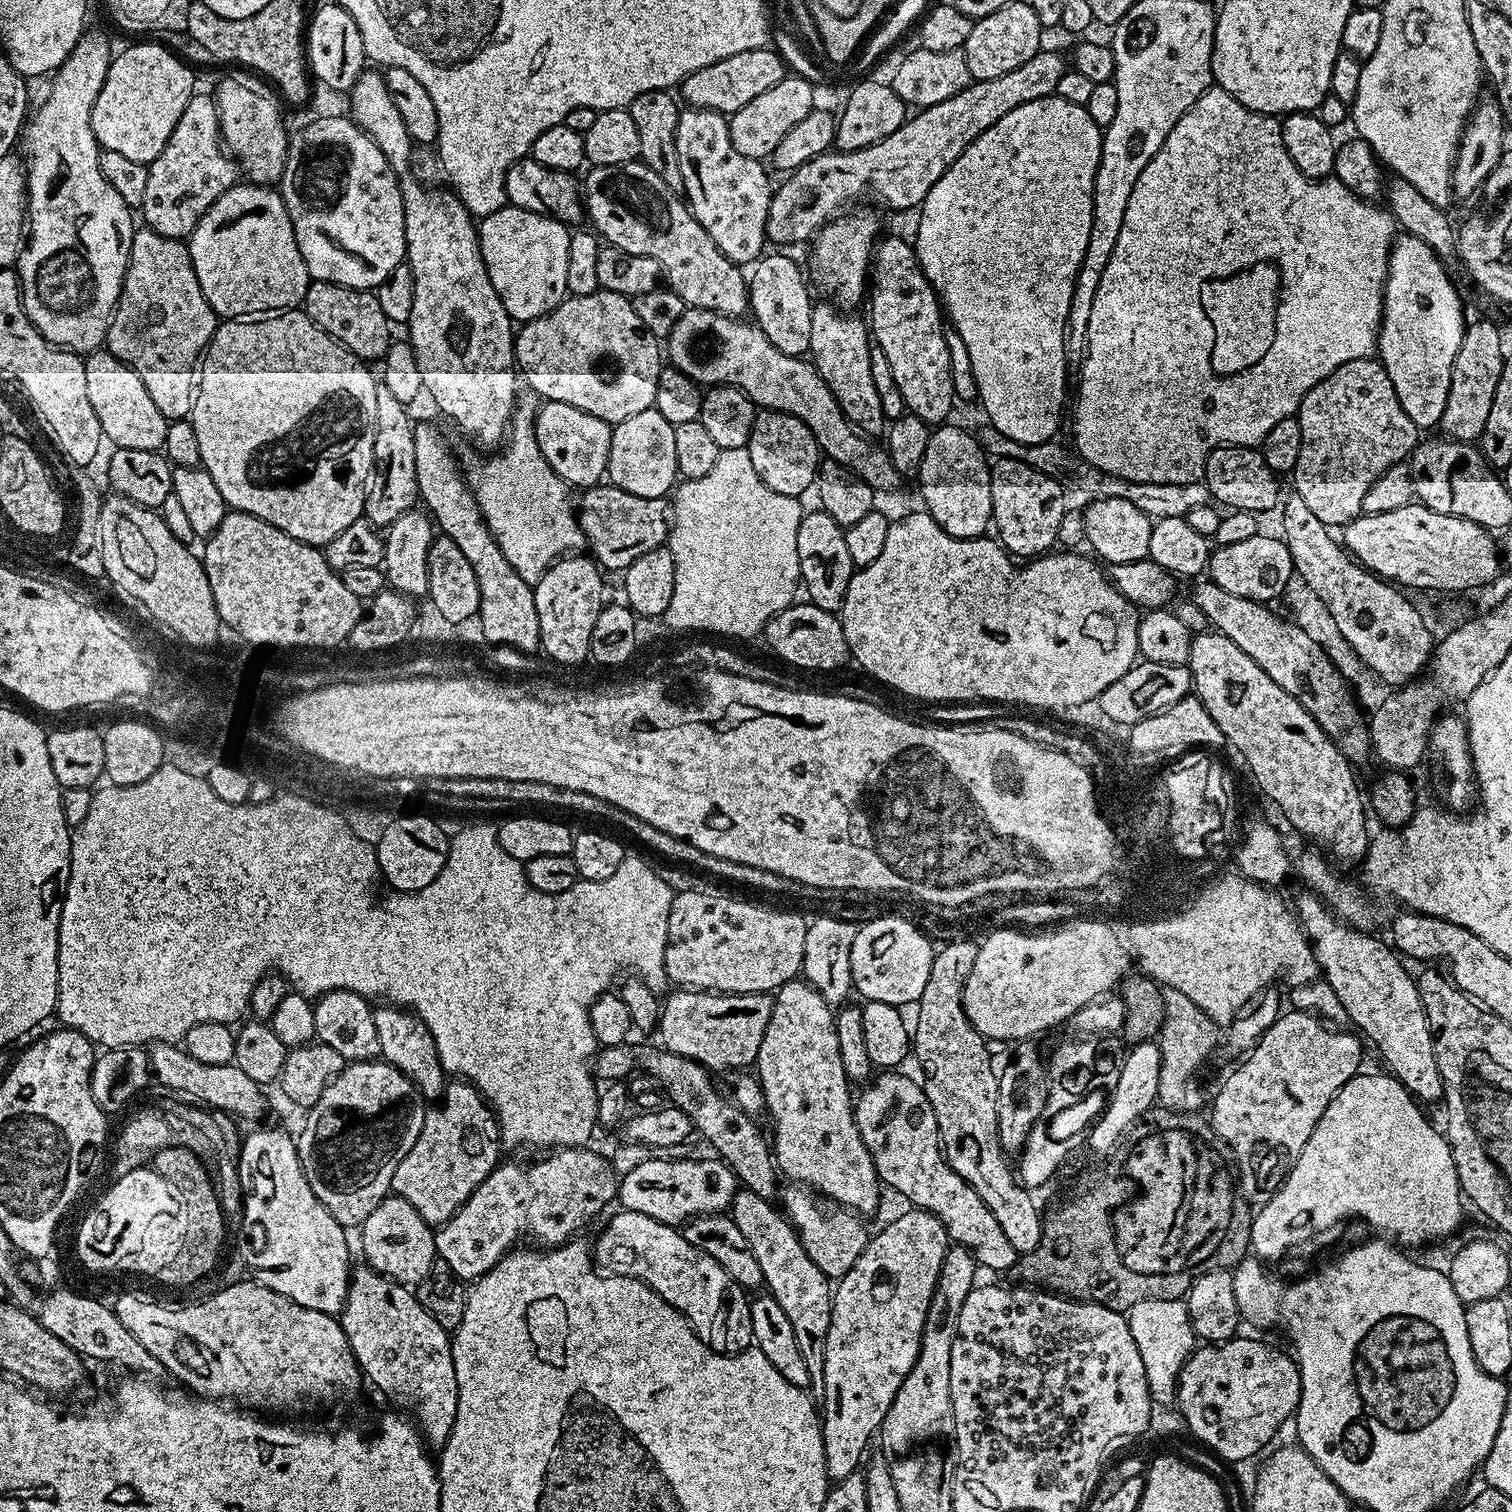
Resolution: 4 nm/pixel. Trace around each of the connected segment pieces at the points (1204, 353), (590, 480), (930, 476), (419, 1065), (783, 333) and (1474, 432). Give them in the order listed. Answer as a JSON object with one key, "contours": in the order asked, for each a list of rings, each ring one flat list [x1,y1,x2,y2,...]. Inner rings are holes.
{"contours":[[[1210,87,1204,91,1202,98,1178,118,1174,130,1166,138,1162,150,1150,158,1150,166,1138,174,1138,182,1134,182,1134,194,1130,194,1130,203,1126,206,1126,218,1122,218,1122,231,1118,233,1118,242,1114,245,1114,254,1110,254,1110,262,1106,262,1106,270,1102,274,1102,282,1098,286,1098,294,1094,294,1094,306,1090,309,1090,326,1088,327,1088,352,1084,356,1084,363,1078,369,1080,375,1080,393,1076,396,1076,446,1075,451,1079,457,1088,463,1092,463,1098,470,1106,474,1117,475,1118,478,1128,479,1138,483,1178,483,1188,484,1199,481,1204,475,1204,463,1207,456,1220,445,1240,445,1251,448,1258,446,1270,434,1270,429,1282,418,1296,416,1300,411,1300,403,1306,398,1306,394,1322,378,1326,378,1338,366,1346,362,1369,359,1377,351,1376,338,1380,334,1380,315,1384,309,1384,279,1388,276,1388,255,1392,249,1392,241,1398,232,1398,225,1392,218,1392,213,1383,207,1373,206,1367,199,1356,196,1340,180,1325,178,1323,180,1311,180,1306,178,1298,170,1294,158,1286,154,1286,146,1282,146,1282,130,1280,120,1275,116,1264,116,1260,112,1252,112,1238,98,1226,94,1226,90]],[[544,400,537,407,536,425,532,429,538,450,542,450,542,458,550,462,554,474,558,474,558,478,562,478,565,484,573,489,587,490,597,487,605,479,613,425,602,418,594,418,594,414,586,414,586,410,578,410,578,406]],[[940,426,931,433,926,442,925,453,922,454,922,466,918,473,920,480,920,496,924,499,923,507,950,534,959,540,972,540,975,536,983,536,989,531,992,522,992,503,990,502,990,467,989,457,984,457,980,444,968,432,960,428]],[[396,1006,377,1007,374,1011,374,1030,378,1030,380,1056,387,1064,394,1065,420,1091,425,1101,432,1102,443,1096,446,1073,440,1059,434,1038,420,1017]],[[784,254,763,255,753,265,748,276,749,311,754,314,753,321,772,345,782,354,803,357,809,353,813,300,806,288,799,266]],[[1476,320,1473,324,1471,321,1465,327,1462,346,1458,346,1458,358,1454,358,1454,370,1450,374,1450,394,1446,398,1446,410,1439,423,1439,427,1444,428,1445,437,1465,442,1479,441,1486,426,1486,418,1490,414,1490,406,1494,402,1494,390,1498,386,1498,378,1502,378,1505,355,1504,340,1500,337,1500,328,1494,321]]]}

